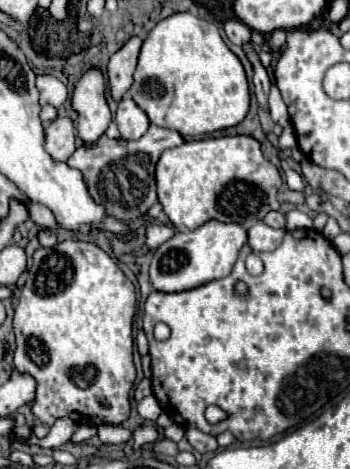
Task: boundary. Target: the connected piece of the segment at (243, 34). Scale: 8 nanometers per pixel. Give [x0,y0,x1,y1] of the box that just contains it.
[225,20,251,46]

